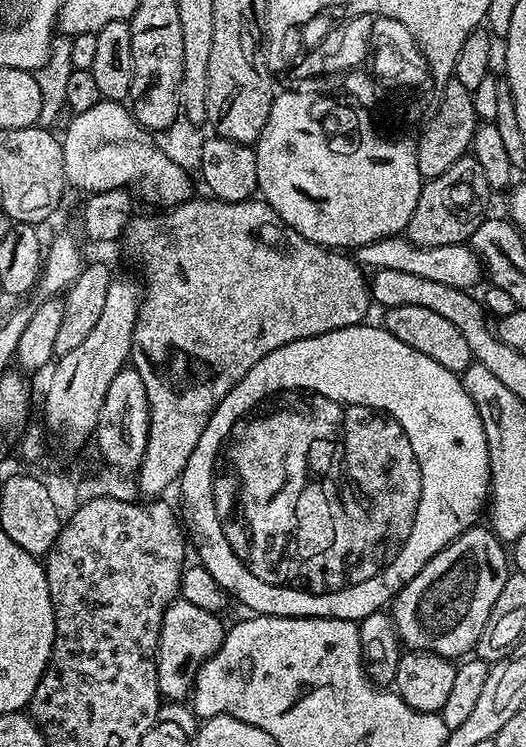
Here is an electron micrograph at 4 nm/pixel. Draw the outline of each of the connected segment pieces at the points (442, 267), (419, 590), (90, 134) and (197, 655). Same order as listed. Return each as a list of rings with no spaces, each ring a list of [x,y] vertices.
[[[403,235],[387,236],[355,249],[354,259],[365,270],[402,270],[405,274],[430,278],[430,282],[442,282],[442,286],[454,286],[461,290],[475,289],[480,276],[482,280],[482,261],[467,243],[423,248]]]
[[[483,526],[468,528],[458,538],[454,538],[454,542],[450,542],[438,554],[434,554],[434,558],[430,558],[430,562],[426,562],[426,566],[422,566],[422,570],[415,578],[393,599],[390,605],[390,615],[392,621],[396,624],[396,632],[400,636],[401,645],[417,652],[433,652],[439,656],[447,656],[449,658],[467,657],[475,649],[478,642],[478,634],[482,634],[482,626],[486,626],[486,618],[490,618],[490,610],[494,610],[494,602],[498,602],[498,594],[502,594],[502,586],[506,586],[506,578],[510,574],[510,556],[506,551],[505,545],[496,536],[495,532],[487,527],[484,528]]]
[[[101,99],[91,110],[75,113],[65,132],[62,132],[64,177],[69,187],[74,186],[84,194],[96,195],[110,190],[127,189],[134,182],[140,182],[140,188],[146,199],[158,202],[160,206],[175,206],[193,197],[192,176],[172,162],[162,150],[157,148],[151,135],[132,117],[131,111],[121,102]]]
[[[177,598],[169,604],[162,618],[160,641],[156,647],[158,686],[165,701],[184,702],[191,697],[198,670],[224,641],[226,624],[220,619],[217,613],[202,610],[202,606],[194,606],[194,602],[186,602],[183,598]]]

